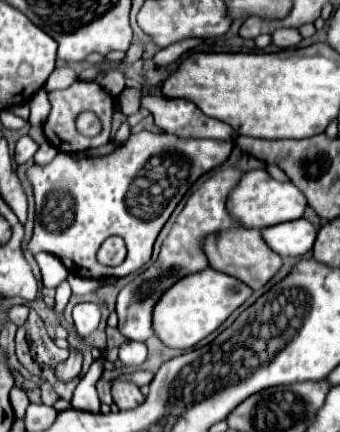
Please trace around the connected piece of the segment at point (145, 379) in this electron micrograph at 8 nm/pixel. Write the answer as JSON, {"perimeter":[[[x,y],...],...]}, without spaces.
{"perimeter":[[[135,370],[133,374],[123,374],[123,380],[131,380],[137,386],[143,386],[143,384],[149,384],[153,380],[153,376],[155,374],[149,372],[149,370]]]}

